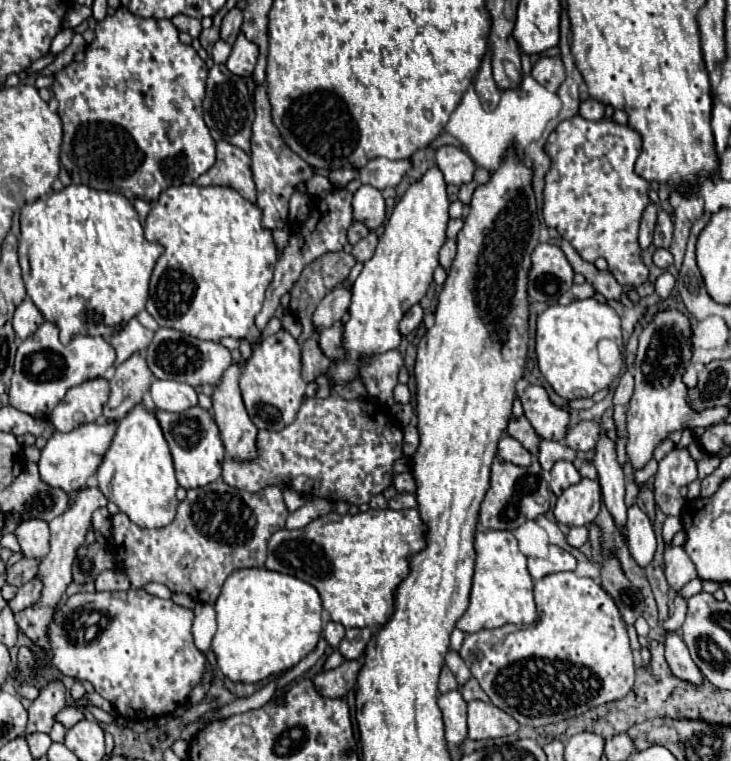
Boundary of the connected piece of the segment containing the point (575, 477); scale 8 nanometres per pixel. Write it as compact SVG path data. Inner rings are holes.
M568 460L556 462L550 474L552 474L550 488L552 488L552 492L554 492L556 496L562 494L562 490L566 490L568 486L574 486L574 484L578 484L578 482L582 480L582 476L580 476L580 472L576 470L576 466L574 466L572 462L568 462Z

